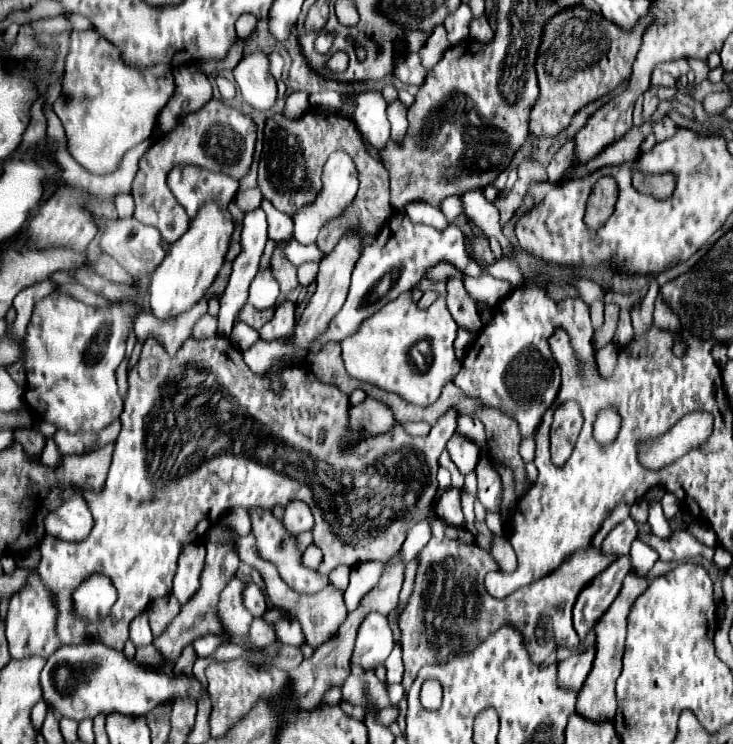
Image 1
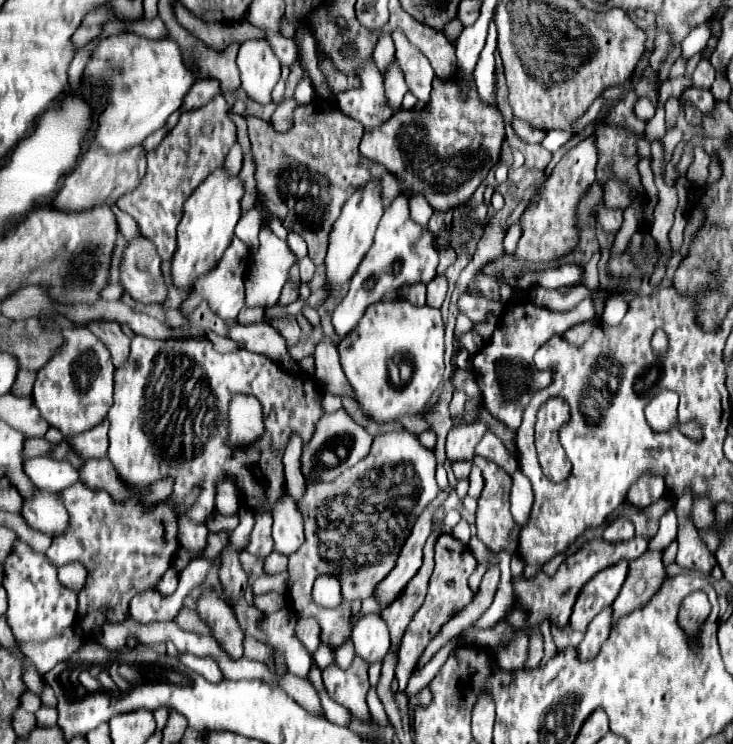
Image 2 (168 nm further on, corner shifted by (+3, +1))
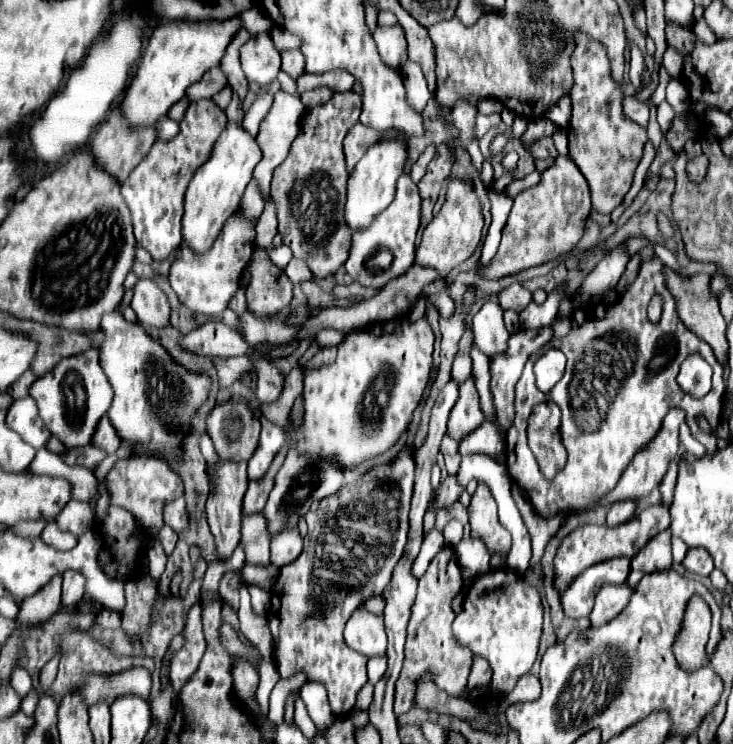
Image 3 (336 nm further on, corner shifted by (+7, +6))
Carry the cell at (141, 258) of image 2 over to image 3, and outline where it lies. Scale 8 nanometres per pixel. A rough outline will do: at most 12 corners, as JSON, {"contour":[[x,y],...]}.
{"contour":[[138,280],[132,310],[138,322],[170,324],[166,294],[150,280]]}

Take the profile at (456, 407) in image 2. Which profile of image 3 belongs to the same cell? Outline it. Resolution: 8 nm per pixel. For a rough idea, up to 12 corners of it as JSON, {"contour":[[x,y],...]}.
{"contour":[[470,348],[456,354],[452,378],[462,382],[472,374]]}

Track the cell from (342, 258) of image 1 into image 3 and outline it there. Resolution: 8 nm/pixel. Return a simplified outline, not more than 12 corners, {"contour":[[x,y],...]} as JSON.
{"contour":[[368,148],[348,180],[346,222],[372,224],[396,194],[408,148]]}

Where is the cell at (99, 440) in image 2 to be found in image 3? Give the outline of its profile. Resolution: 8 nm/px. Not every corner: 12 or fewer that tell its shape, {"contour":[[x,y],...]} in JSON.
{"contour":[[108,416],[100,420],[92,444],[110,452],[118,450],[120,436]]}

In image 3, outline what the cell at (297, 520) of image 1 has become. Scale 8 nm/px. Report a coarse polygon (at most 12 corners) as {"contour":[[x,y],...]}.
{"contour":[[300,532],[270,542],[270,564],[282,568],[302,552]]}

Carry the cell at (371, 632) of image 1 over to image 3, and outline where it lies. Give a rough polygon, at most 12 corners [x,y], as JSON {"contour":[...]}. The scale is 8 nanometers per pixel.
{"contour":[[358,608],[346,644],[364,656],[386,652],[382,616]]}

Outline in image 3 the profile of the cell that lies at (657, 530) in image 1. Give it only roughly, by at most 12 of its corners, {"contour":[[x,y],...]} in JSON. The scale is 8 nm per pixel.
{"contour":[[672,538],[674,562],[682,562],[688,546],[680,538]]}

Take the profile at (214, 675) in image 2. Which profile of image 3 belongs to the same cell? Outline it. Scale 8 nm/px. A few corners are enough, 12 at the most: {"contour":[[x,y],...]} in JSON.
{"contour":[[200,604],[184,626],[186,642],[172,656],[176,693],[198,668],[204,652]]}

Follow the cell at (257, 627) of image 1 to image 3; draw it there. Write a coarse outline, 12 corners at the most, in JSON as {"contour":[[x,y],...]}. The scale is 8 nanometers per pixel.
{"contour":[[236,660],[234,690],[240,700],[254,696],[258,672],[246,660]]}

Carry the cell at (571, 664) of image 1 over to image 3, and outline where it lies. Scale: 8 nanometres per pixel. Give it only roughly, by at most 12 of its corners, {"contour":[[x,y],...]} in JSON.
{"contour":[[602,586],[590,614],[602,626],[626,608],[634,588]]}

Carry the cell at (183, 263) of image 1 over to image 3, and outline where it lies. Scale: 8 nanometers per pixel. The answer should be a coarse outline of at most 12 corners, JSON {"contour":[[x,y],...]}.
{"contour":[[228,122],[184,200],[182,240],[206,252],[262,150]]}

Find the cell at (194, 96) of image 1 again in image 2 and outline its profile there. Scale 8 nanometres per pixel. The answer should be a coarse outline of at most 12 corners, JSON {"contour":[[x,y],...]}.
{"contour":[[216,79],[196,81],[182,109],[198,109],[220,93]]}

